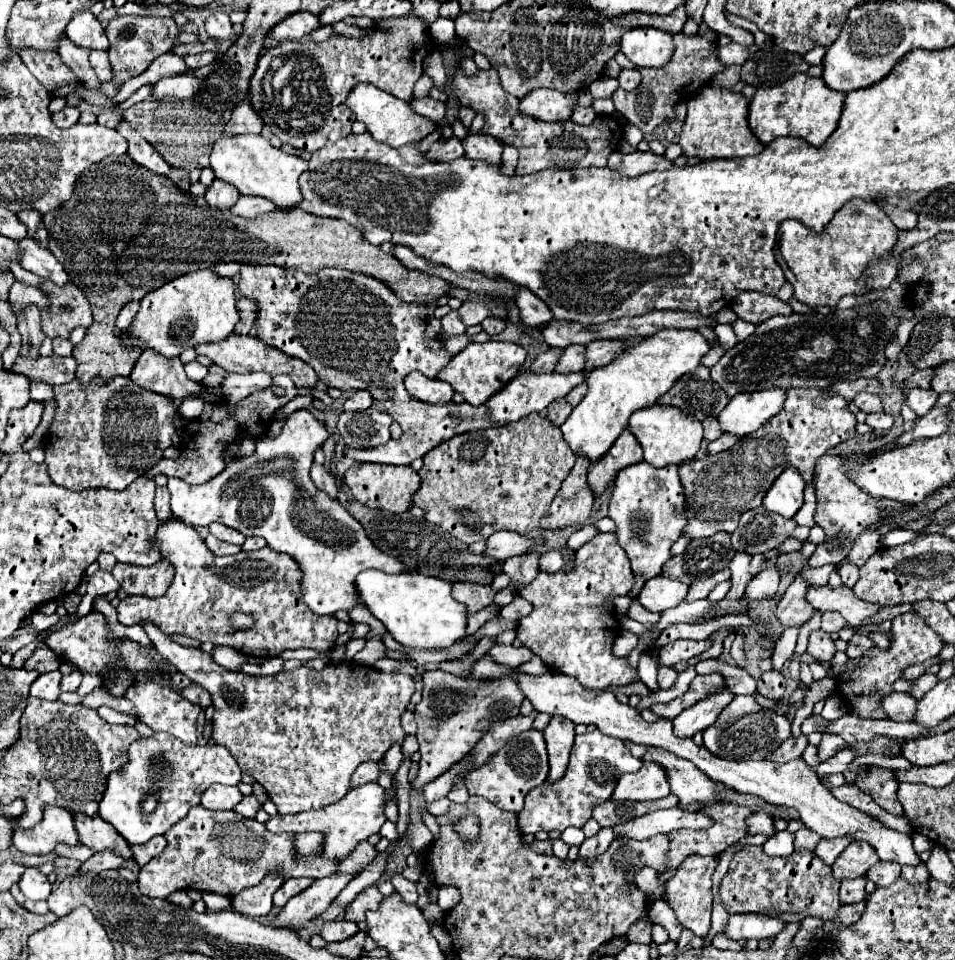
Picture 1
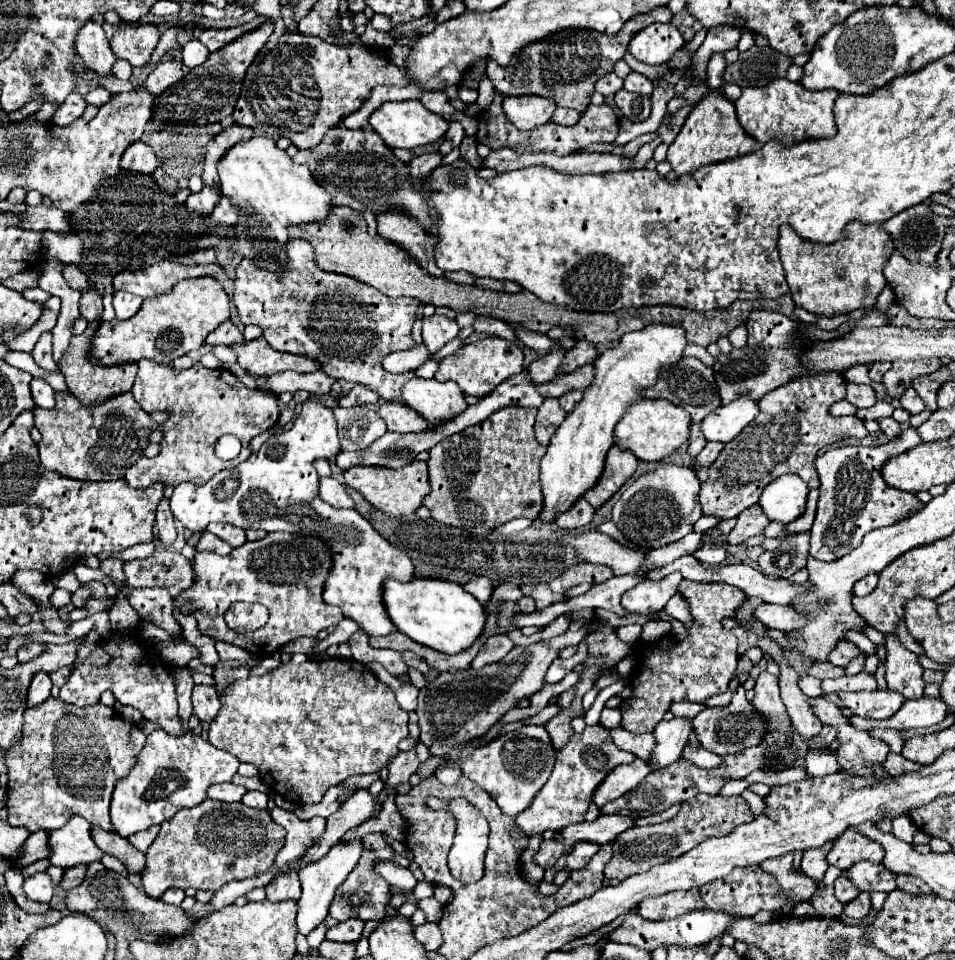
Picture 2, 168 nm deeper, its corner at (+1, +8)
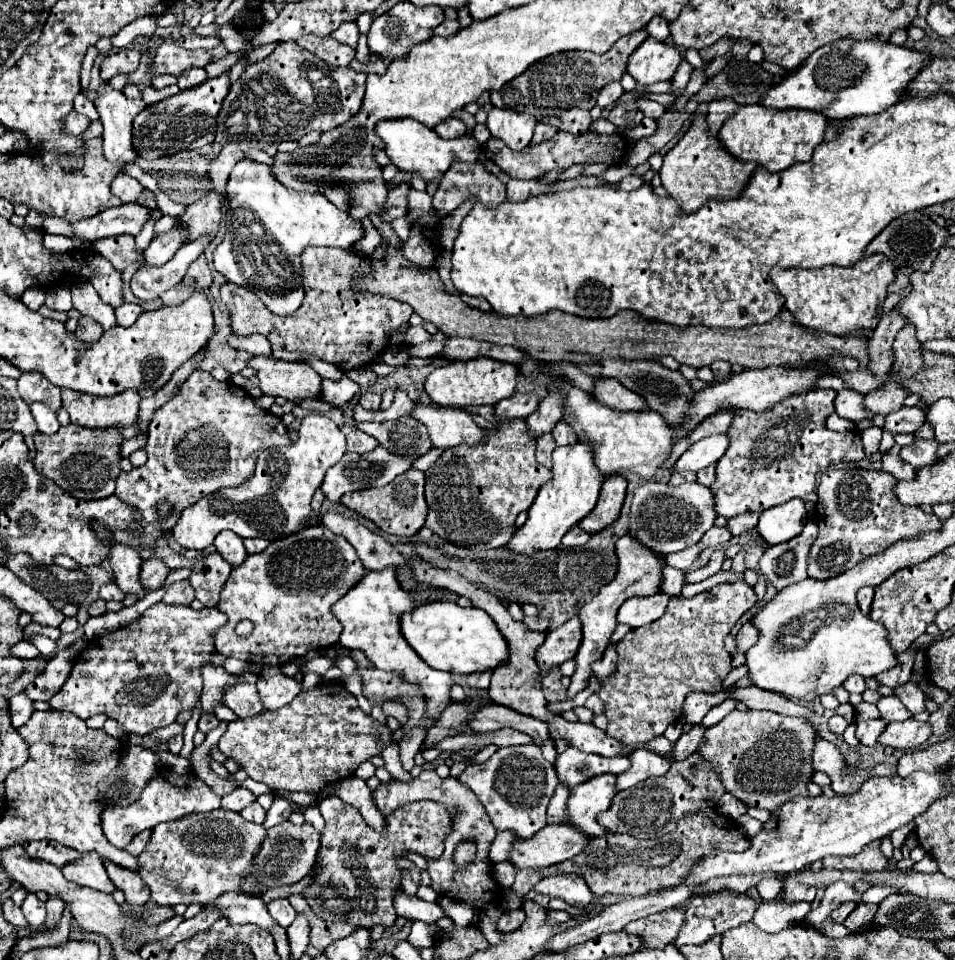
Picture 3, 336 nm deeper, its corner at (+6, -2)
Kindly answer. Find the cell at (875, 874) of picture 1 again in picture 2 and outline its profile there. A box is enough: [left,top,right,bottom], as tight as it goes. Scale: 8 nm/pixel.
[845,862,895,892]

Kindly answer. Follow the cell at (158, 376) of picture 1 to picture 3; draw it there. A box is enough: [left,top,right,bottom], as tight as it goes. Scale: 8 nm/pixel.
[116,370,290,546]

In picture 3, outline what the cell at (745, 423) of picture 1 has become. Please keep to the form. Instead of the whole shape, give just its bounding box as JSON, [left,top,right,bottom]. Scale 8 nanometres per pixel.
[674,432,730,472]

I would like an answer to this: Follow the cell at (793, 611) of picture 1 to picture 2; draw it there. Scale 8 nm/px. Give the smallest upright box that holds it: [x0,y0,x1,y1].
[755,602,807,630]

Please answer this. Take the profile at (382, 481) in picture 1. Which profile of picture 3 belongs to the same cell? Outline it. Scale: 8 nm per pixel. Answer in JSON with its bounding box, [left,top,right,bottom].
[340,468,428,536]

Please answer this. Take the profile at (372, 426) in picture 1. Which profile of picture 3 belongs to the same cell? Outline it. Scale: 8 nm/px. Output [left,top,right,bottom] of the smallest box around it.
[340,426,378,454]

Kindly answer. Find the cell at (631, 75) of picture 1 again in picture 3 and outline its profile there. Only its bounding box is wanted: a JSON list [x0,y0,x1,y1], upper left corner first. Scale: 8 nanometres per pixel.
[636,96,666,118]

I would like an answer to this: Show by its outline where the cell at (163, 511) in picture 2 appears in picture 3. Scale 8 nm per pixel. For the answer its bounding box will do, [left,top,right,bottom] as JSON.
[142,554,170,590]

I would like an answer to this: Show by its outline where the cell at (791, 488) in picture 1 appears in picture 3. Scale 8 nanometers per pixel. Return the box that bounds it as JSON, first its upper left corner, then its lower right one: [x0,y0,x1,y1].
[758,498,806,544]

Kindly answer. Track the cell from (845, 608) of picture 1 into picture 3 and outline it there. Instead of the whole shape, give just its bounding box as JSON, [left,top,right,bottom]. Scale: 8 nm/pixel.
[660,566,686,596]

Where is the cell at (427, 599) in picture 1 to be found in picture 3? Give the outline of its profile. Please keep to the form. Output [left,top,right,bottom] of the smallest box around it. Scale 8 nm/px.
[400,600,508,674]

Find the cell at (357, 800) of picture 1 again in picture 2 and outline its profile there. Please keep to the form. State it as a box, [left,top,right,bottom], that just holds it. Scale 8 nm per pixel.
[297,840,363,934]

